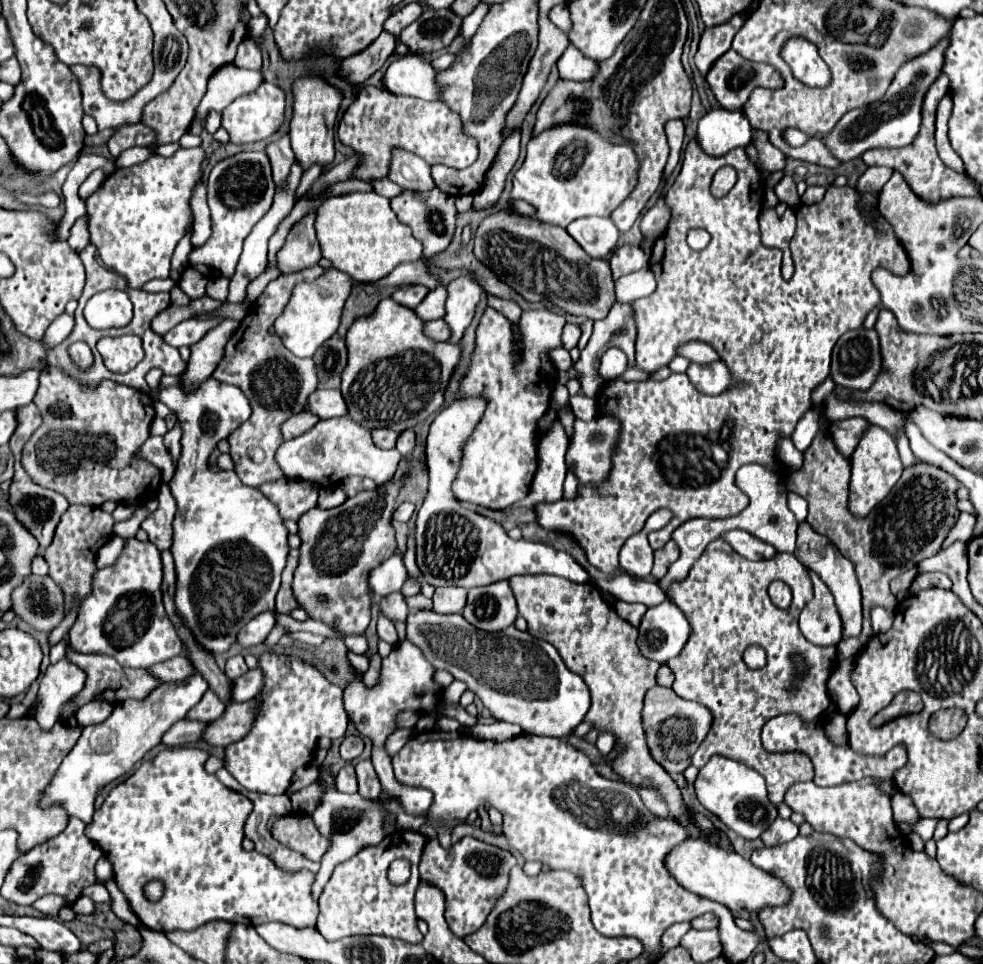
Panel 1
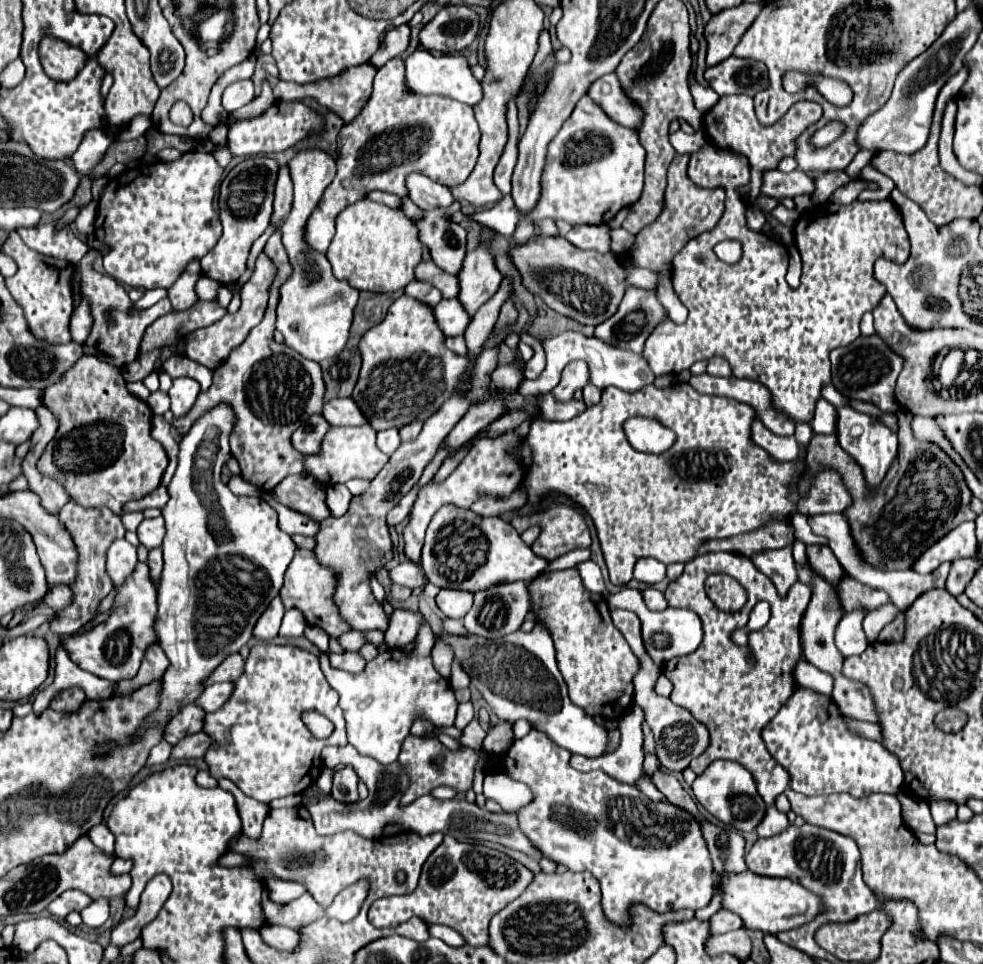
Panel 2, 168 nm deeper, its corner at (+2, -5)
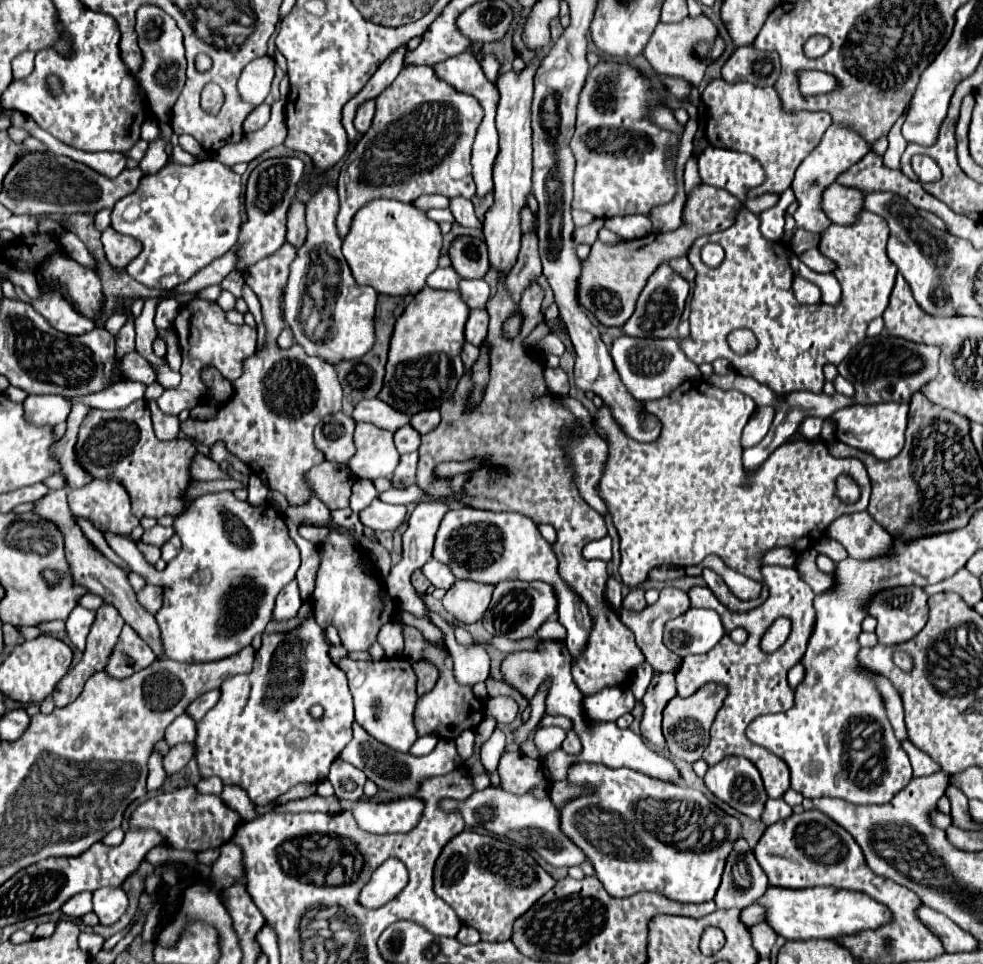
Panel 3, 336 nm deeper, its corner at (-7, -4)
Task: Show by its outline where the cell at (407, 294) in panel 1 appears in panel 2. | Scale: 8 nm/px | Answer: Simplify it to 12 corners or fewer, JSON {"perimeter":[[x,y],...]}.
{"perimeter":[[413,281],[405,287],[405,295],[433,305],[443,299],[431,283]]}

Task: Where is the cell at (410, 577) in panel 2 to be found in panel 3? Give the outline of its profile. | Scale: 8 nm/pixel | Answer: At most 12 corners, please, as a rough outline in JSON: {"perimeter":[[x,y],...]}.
{"perimeter":[[434,558],[422,566],[422,574],[436,588],[454,584],[450,568]]}

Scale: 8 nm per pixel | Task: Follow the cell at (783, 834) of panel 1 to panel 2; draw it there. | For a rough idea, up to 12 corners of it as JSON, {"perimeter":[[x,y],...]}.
{"perimeter":[[767,807],[757,825],[759,837],[771,837],[789,827],[787,815]]}

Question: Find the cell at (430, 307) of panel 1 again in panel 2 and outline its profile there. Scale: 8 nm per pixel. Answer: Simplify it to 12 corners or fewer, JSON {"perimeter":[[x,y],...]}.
{"perimeter":[[459,299],[435,305],[447,337],[463,335],[471,321]]}

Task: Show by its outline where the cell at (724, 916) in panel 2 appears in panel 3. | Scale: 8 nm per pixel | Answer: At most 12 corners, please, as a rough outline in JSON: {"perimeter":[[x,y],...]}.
{"perimeter":[[752,904],[740,912],[746,926],[764,920],[764,908]]}

